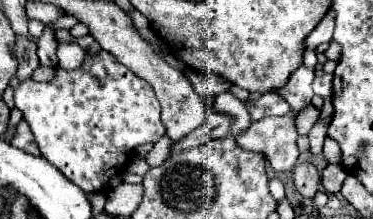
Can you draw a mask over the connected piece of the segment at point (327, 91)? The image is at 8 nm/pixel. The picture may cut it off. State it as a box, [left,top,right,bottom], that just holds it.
[313,75,333,97]

